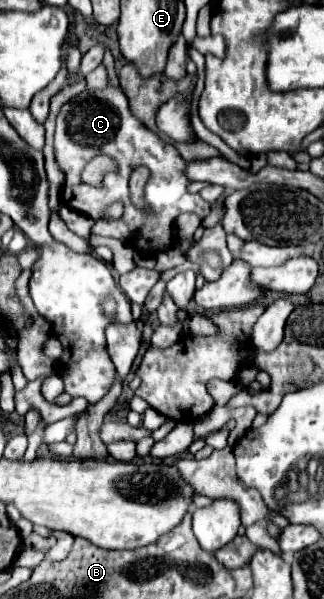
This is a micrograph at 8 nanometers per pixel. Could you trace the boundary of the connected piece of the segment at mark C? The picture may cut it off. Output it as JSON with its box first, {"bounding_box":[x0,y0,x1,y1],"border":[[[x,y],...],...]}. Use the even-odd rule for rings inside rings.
{"bounding_box":[54,84,210,256],"border":[[[108,84],[104,90],[84,90],[60,108],[54,134],[54,156],[66,176],[62,202],[72,210],[94,218],[96,224],[92,226],[92,234],[120,238],[144,254],[156,256],[158,252],[172,248],[174,222],[180,214],[192,212],[200,218],[210,214],[210,204],[204,202],[200,194],[188,192],[190,178],[182,174],[184,158],[178,154],[178,150],[172,144],[160,140],[154,132],[146,130],[146,126],[142,126],[142,122],[130,114],[124,92],[112,84]],[[98,154],[112,154],[120,166],[118,174],[108,174],[104,178],[102,188],[84,184],[80,178],[84,166]],[[136,166],[146,166],[152,172],[150,182],[146,184],[146,200],[150,204],[150,212],[136,210],[130,202],[129,179]],[[112,202],[122,202],[124,206],[124,212],[118,220],[106,218],[106,208]]]}

